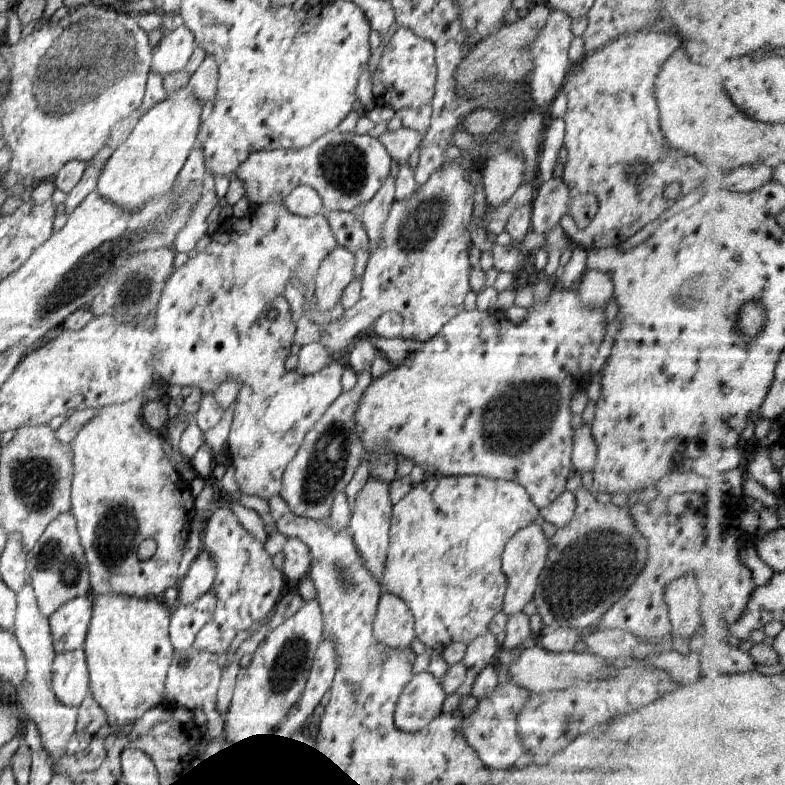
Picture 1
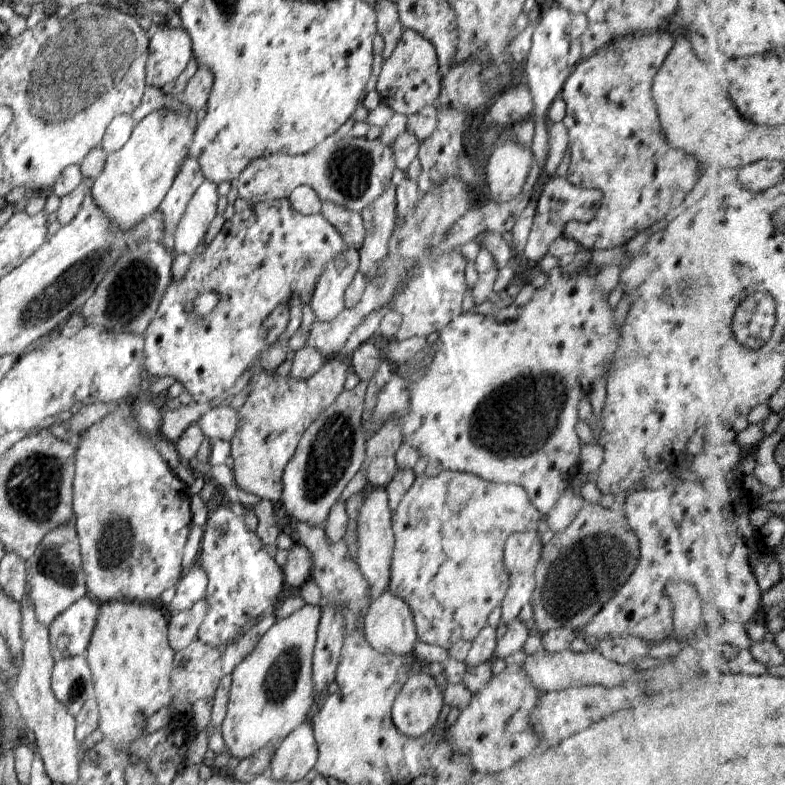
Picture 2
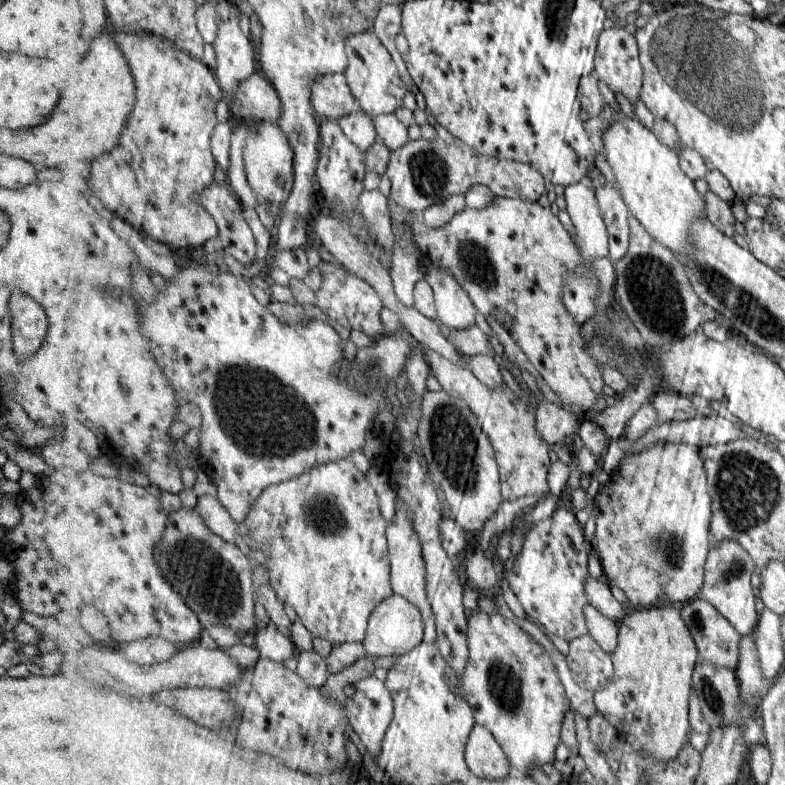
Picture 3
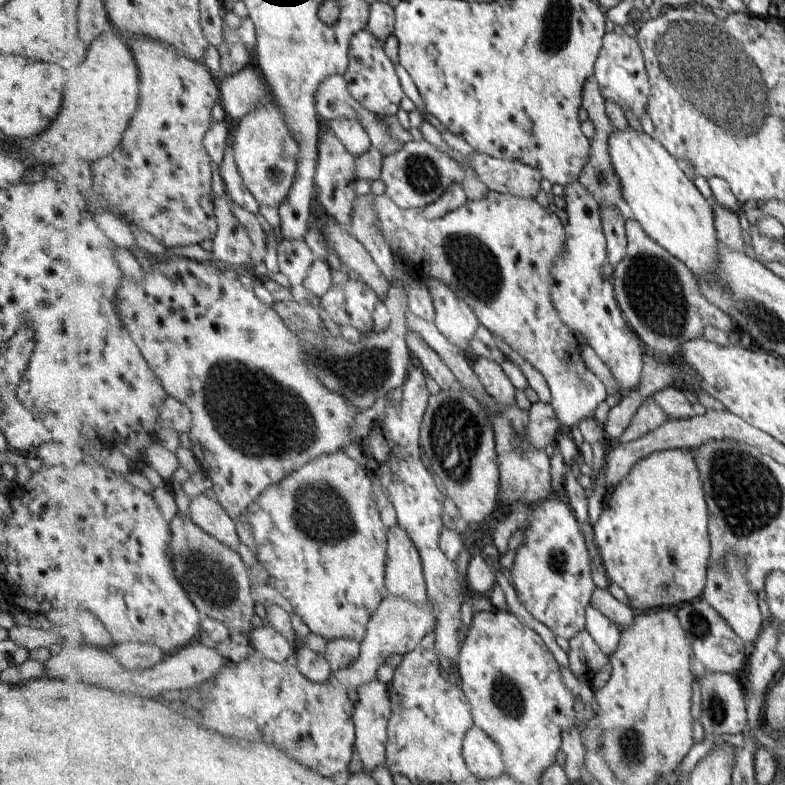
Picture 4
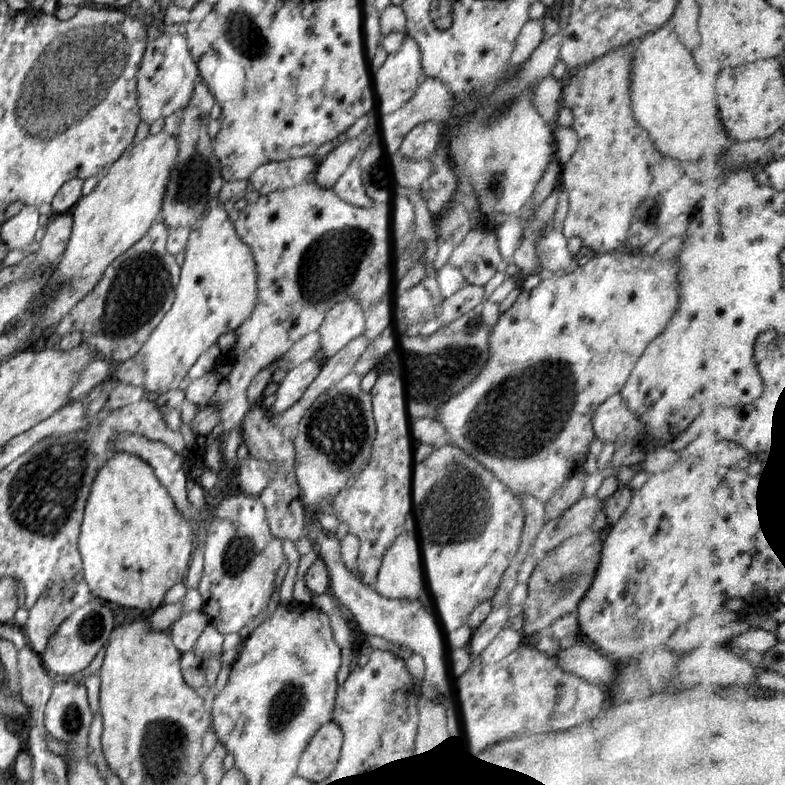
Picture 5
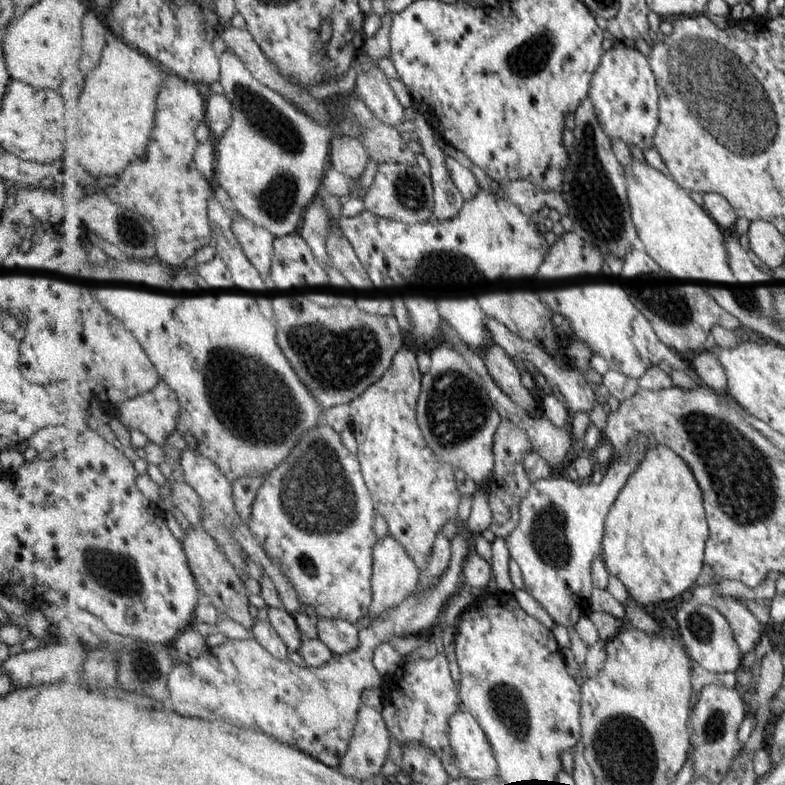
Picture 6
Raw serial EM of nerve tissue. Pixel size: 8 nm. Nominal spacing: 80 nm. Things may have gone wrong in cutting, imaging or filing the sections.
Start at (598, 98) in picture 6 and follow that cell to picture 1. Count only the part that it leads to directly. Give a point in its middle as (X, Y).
(171, 54)

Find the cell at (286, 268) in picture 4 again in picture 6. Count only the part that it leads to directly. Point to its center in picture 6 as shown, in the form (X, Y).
(297, 273)

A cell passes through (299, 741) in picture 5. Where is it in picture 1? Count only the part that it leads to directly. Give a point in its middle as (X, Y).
(265, 690)

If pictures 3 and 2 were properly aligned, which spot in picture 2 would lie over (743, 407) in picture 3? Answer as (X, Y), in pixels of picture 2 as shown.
(41, 407)

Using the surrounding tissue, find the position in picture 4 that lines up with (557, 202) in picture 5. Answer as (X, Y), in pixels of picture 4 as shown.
(218, 201)

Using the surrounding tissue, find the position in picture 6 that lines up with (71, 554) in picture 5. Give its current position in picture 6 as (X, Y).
(717, 546)

